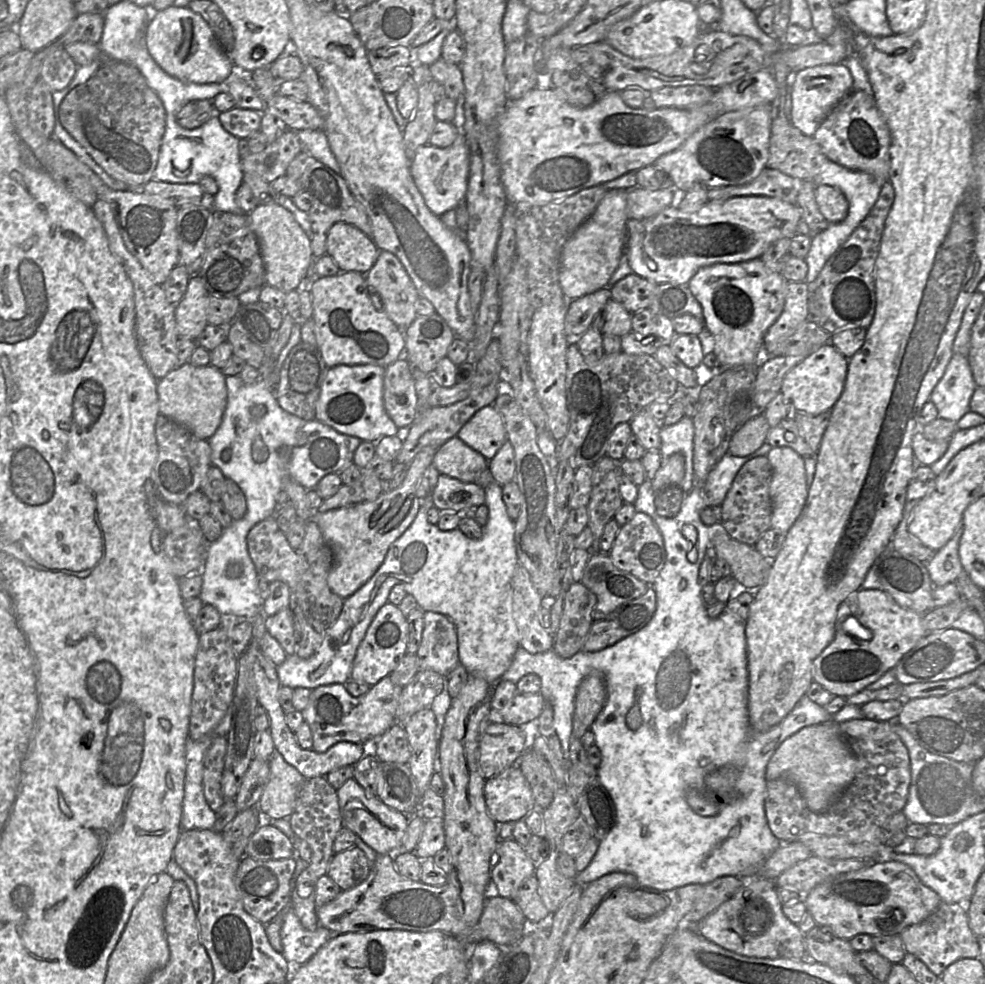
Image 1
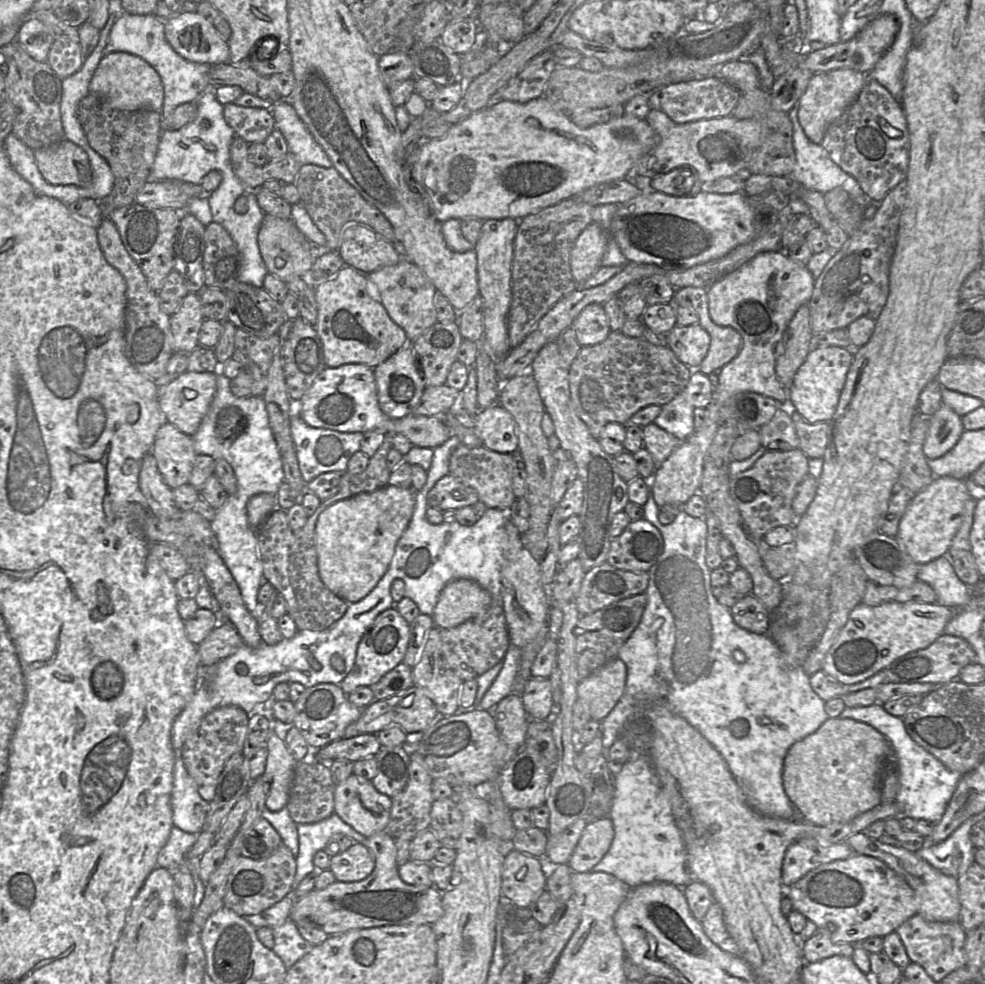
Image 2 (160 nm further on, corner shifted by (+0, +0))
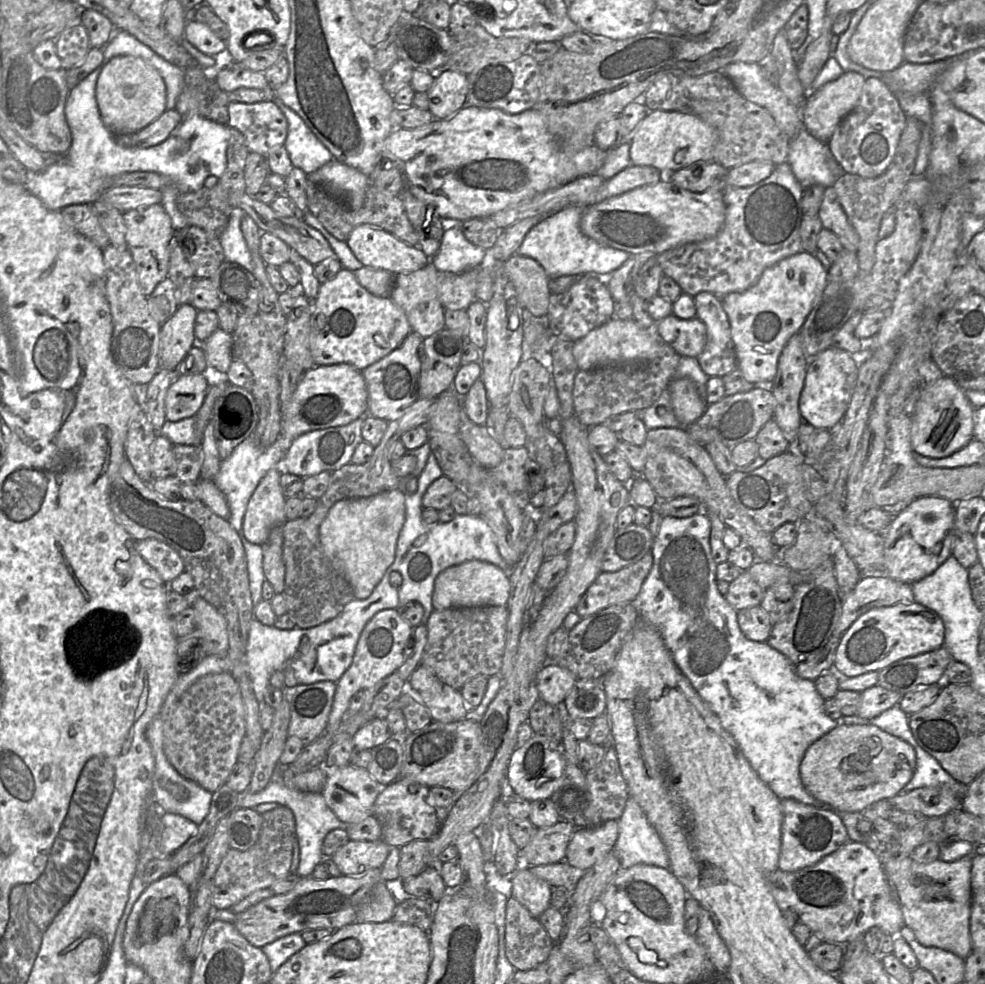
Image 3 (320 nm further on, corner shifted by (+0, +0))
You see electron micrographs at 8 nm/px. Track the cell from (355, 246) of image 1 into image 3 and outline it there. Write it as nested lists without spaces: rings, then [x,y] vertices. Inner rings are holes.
[[[371,225],[355,227],[346,243],[363,266],[395,275],[419,270],[430,263],[430,258],[419,247]]]

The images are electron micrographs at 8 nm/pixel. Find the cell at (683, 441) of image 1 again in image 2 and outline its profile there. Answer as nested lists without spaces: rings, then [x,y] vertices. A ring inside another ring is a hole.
[[[683,390],[673,400],[662,406],[663,414],[658,419],[658,426],[680,440],[686,440],[694,433],[694,409],[686,399]]]

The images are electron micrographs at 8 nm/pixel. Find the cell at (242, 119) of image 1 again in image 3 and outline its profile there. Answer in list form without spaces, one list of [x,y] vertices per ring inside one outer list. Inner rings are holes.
[[[273,100],[256,103],[230,102],[227,126],[241,132],[250,152],[267,156],[273,149],[284,145],[288,123]]]

